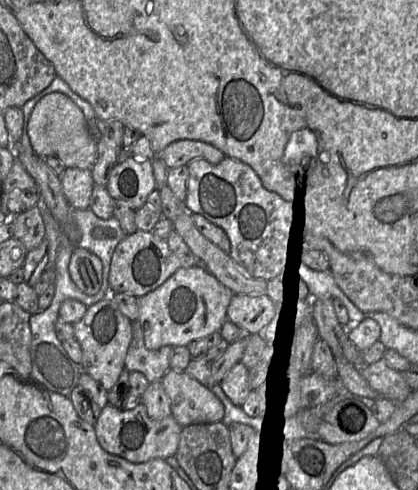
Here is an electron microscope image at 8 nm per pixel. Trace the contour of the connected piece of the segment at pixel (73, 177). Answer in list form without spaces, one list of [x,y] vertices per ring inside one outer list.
[[[65,168],[60,176],[60,182],[65,198],[74,209],[85,210],[89,208],[95,184],[91,169]]]

